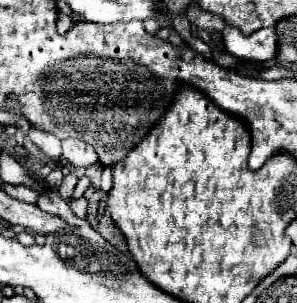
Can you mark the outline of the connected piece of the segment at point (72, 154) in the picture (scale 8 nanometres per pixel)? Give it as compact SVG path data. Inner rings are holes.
M76 138L62 140L62 158L76 168L86 168L86 166L98 162L98 154L94 152L94 148Z

